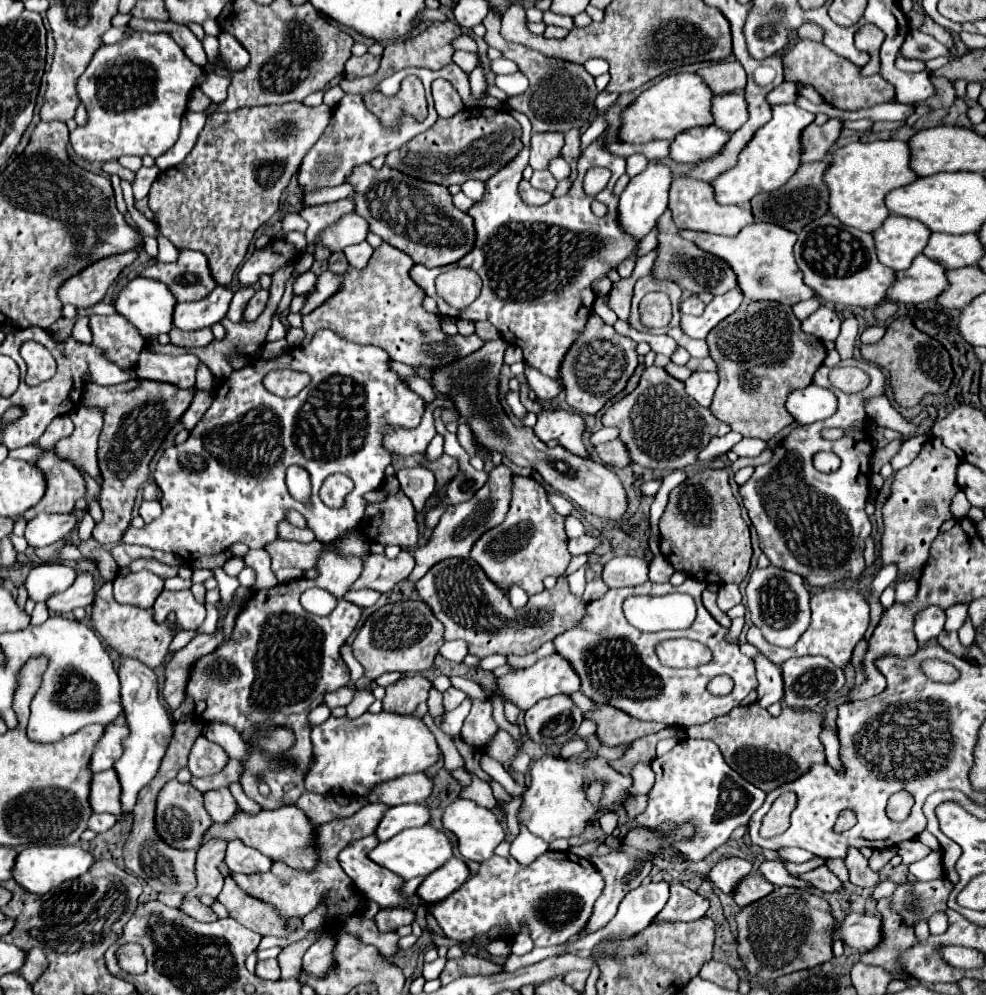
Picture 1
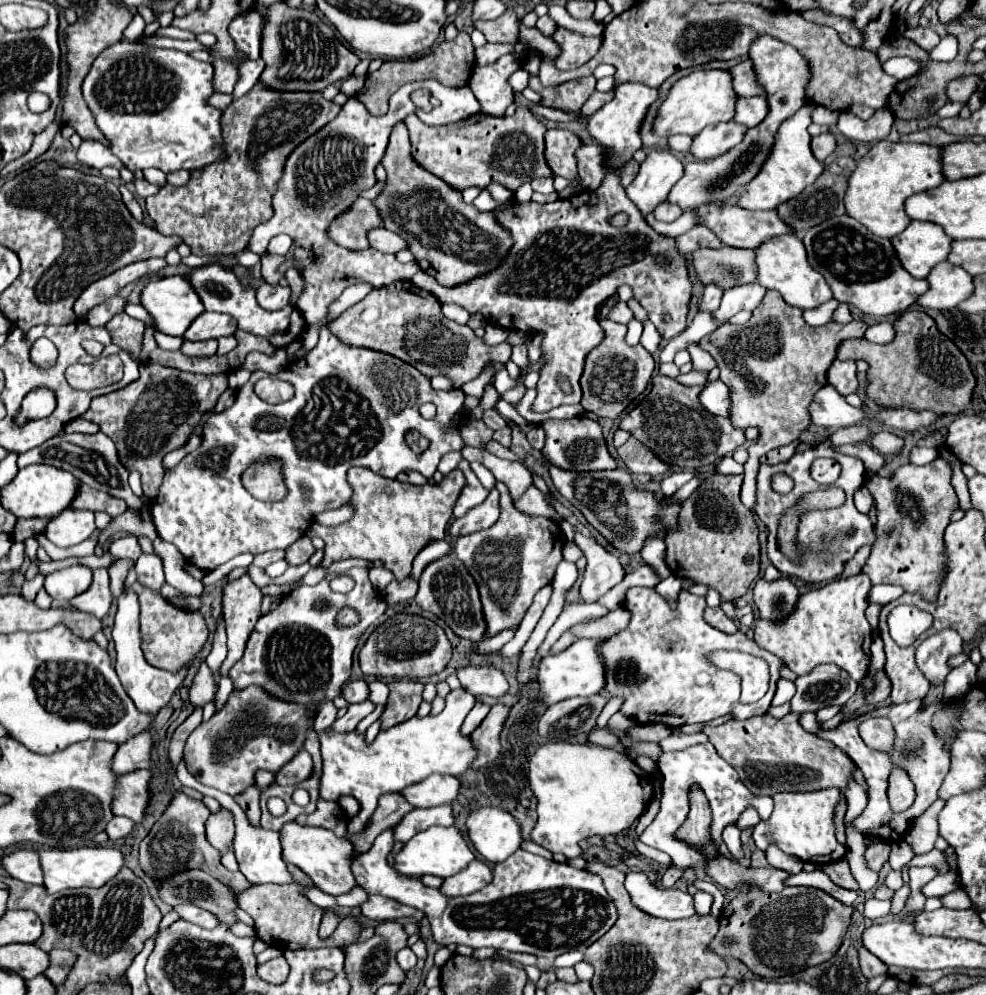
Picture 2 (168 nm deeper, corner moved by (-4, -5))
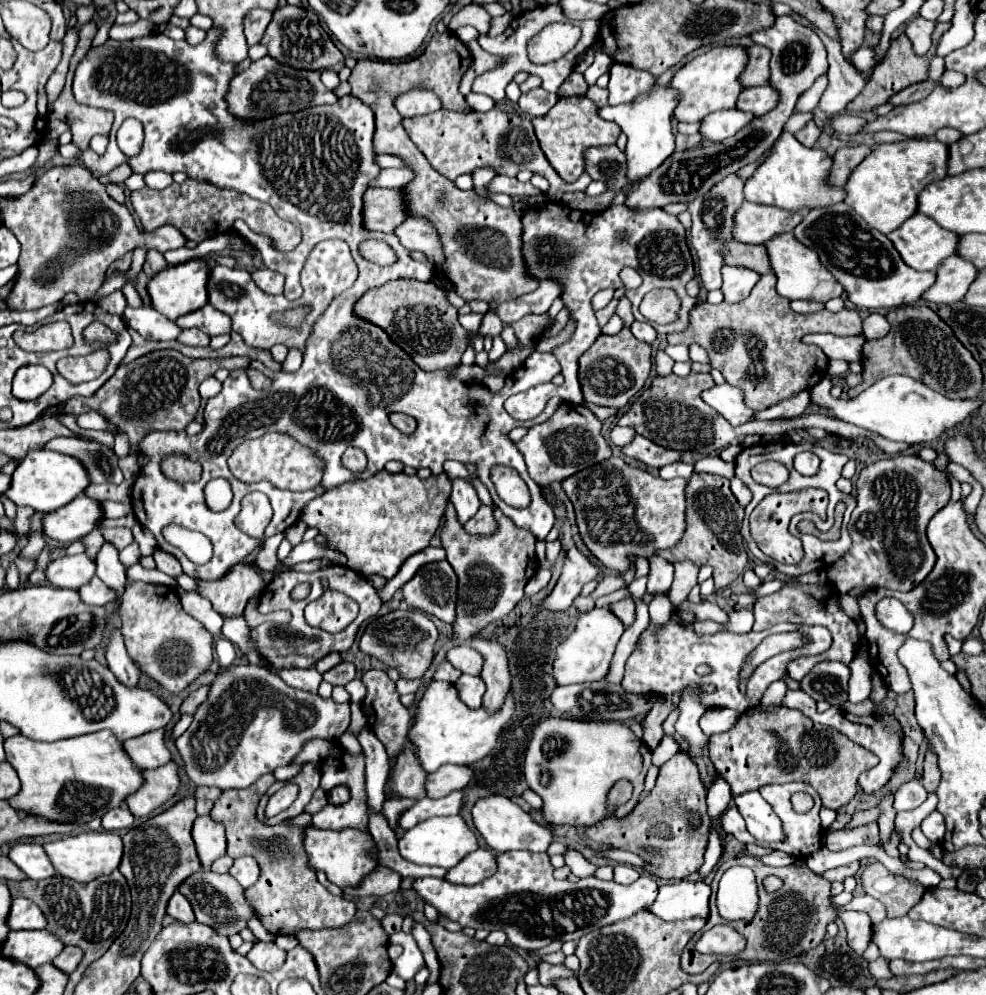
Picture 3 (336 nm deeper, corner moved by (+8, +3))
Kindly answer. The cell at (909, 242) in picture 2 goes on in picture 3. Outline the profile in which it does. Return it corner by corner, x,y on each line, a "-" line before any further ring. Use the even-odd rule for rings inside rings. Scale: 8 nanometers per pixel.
924,214
910,216
900,228
888,234
904,264
914,270
936,270
938,264
956,252
958,236
944,230

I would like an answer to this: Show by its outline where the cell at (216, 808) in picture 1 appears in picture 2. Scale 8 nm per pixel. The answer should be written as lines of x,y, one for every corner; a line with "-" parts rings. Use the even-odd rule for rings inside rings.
222,808
220,812
216,812
208,818
206,838
220,852
224,852
232,844
232,840
234,840
234,818
228,810

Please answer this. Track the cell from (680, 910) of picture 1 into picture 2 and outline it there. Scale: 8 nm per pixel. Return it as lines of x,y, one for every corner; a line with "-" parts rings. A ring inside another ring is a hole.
696,892
694,894
694,902
696,902
696,912
698,914
710,914
712,896
708,892

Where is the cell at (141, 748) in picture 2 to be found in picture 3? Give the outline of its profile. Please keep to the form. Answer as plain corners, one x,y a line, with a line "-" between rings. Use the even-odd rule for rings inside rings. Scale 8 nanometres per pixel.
150,730
148,734
128,738
120,744
124,746
128,758
132,758
132,762
140,768
158,768
170,762
170,750
162,730

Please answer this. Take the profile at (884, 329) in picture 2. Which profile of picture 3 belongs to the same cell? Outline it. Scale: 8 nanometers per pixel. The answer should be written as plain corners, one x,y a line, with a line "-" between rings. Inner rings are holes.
868,314
862,320
862,326
864,326
864,336
868,340
884,338
890,332
890,324
888,324
888,320
886,320
884,314

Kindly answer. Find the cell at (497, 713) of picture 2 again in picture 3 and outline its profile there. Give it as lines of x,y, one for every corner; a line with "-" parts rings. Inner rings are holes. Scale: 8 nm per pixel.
474,638
470,642
474,650
478,650
484,656
484,670
482,670
482,680
486,684
486,694
482,698
484,710
500,710
504,704
504,698
510,690
510,670
508,670
508,656
502,650
500,644

